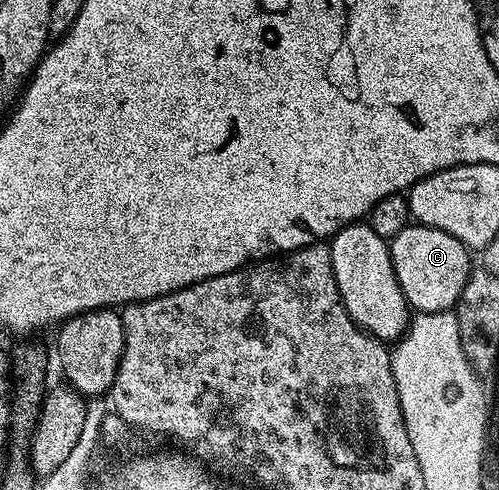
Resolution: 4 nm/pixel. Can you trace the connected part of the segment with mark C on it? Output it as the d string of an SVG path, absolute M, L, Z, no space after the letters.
M409 224L390 239L392 263L404 298L413 311L422 314L443 314L451 311L466 288L468 275L474 269L473 255L450 232L438 228Z

